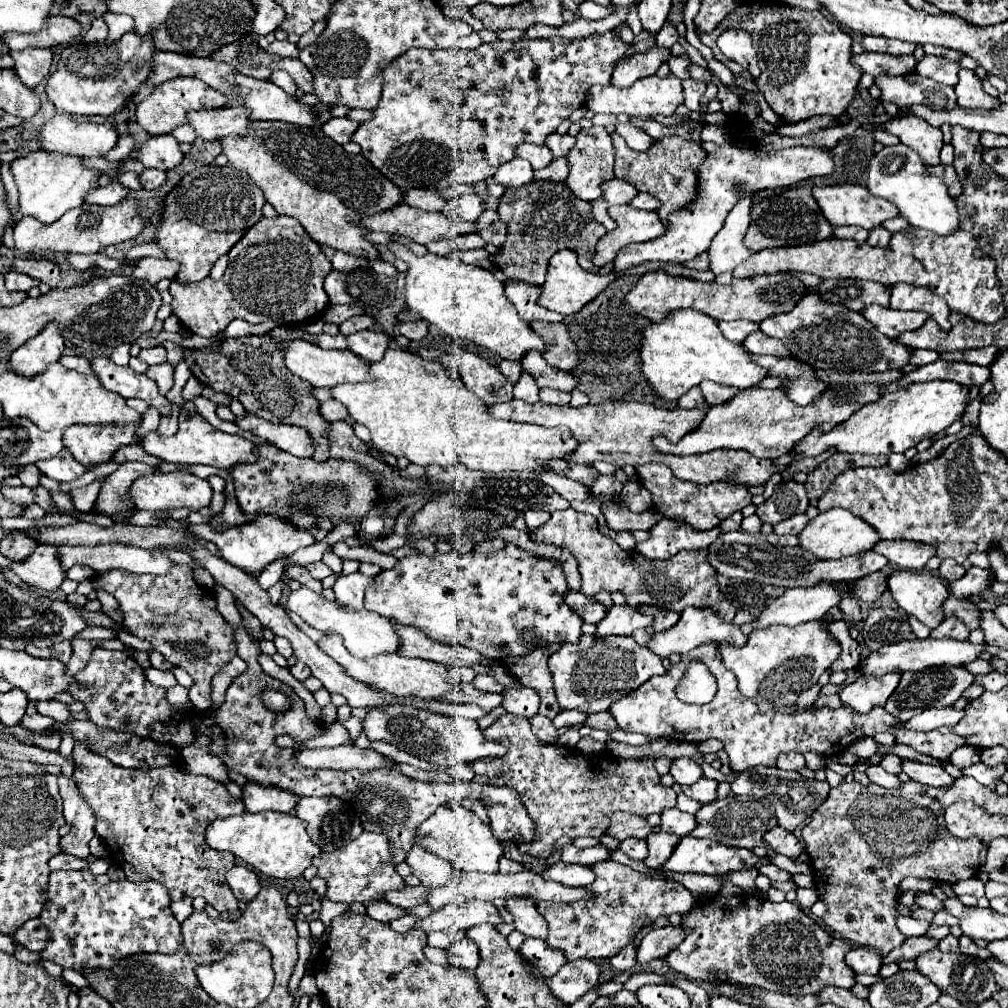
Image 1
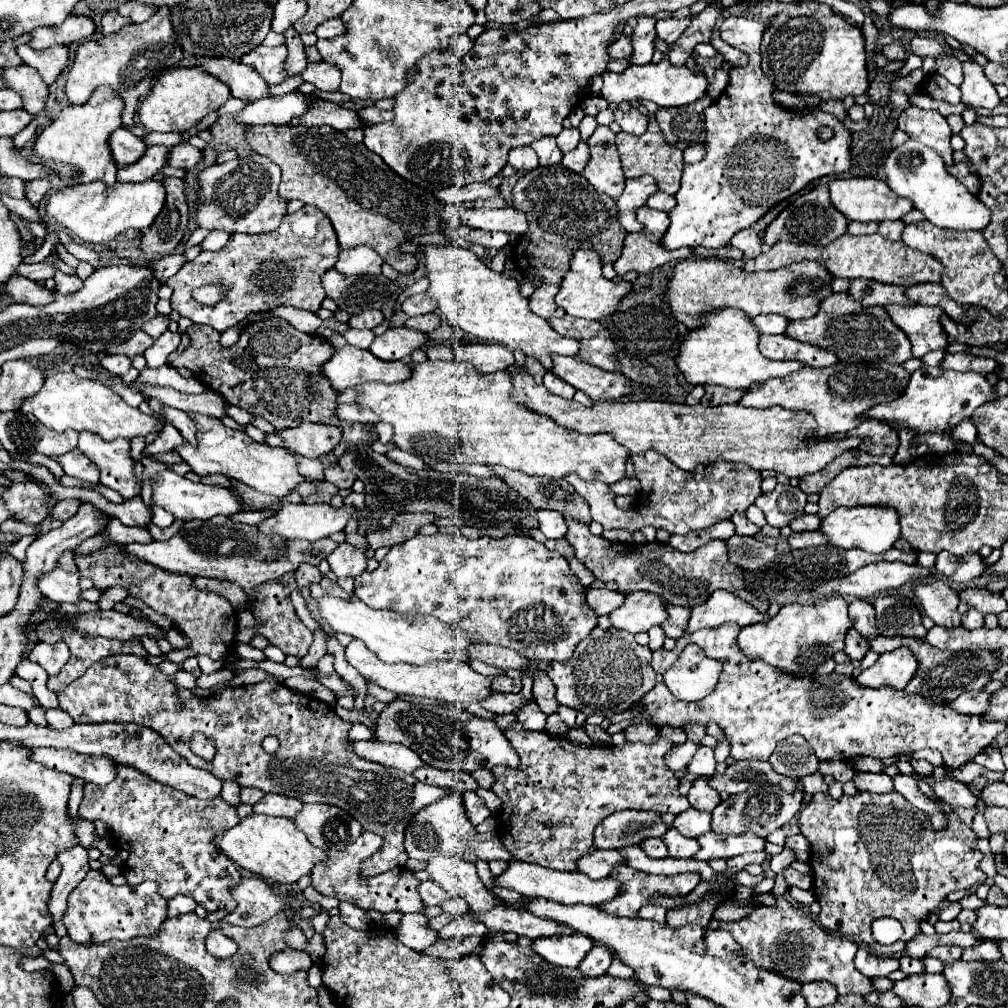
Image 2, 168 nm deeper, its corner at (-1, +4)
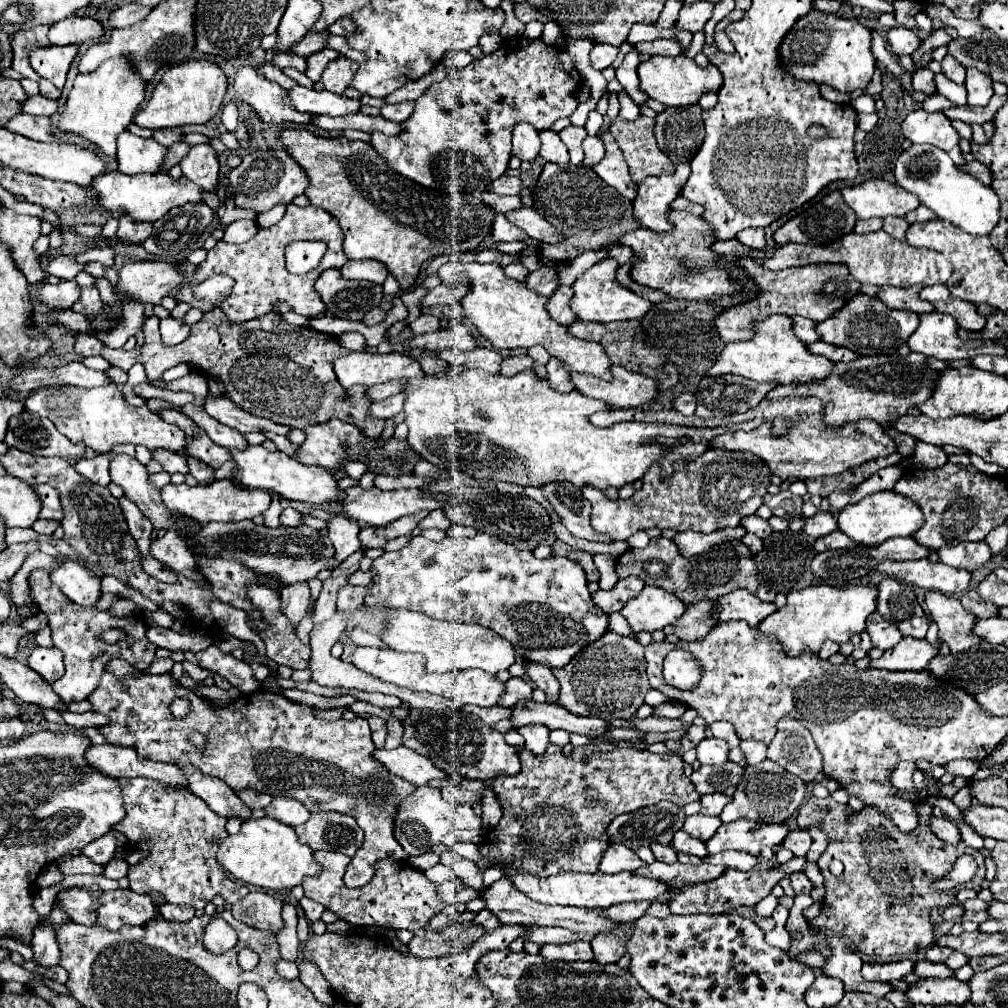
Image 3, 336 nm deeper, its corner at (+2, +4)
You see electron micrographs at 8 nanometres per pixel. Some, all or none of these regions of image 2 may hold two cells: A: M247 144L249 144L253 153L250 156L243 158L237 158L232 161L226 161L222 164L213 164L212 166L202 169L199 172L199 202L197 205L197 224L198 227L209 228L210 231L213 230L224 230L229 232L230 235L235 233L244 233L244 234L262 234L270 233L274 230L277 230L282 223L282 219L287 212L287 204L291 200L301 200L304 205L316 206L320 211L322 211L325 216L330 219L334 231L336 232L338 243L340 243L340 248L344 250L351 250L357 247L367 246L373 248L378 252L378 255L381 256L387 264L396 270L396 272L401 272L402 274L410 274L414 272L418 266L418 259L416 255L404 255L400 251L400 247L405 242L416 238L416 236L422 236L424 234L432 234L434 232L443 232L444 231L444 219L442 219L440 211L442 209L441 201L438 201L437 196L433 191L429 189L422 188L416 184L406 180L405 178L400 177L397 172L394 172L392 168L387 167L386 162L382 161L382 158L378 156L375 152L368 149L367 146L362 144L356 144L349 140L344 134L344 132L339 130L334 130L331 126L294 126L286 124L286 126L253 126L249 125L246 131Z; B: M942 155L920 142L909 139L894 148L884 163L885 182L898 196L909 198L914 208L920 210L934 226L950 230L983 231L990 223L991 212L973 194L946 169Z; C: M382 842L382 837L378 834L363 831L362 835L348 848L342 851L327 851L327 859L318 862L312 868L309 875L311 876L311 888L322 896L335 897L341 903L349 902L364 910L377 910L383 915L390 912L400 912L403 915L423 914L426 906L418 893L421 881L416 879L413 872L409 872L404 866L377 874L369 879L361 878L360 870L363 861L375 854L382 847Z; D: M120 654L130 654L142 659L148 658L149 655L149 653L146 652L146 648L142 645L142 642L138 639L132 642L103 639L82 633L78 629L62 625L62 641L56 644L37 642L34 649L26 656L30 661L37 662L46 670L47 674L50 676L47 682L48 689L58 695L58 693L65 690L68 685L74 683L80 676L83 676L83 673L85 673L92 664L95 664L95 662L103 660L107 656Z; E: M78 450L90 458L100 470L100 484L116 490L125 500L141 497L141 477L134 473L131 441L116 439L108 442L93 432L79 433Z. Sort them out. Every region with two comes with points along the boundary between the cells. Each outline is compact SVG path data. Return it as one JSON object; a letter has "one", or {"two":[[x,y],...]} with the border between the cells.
{"A":{"two":[[253,153],[266,155],[279,167],[280,185],[278,192],[288,201]]},"B":"one","C":"one","D":{"two":[[62,640],[69,649],[69,658],[61,669],[50,677]]},"E":"one"}

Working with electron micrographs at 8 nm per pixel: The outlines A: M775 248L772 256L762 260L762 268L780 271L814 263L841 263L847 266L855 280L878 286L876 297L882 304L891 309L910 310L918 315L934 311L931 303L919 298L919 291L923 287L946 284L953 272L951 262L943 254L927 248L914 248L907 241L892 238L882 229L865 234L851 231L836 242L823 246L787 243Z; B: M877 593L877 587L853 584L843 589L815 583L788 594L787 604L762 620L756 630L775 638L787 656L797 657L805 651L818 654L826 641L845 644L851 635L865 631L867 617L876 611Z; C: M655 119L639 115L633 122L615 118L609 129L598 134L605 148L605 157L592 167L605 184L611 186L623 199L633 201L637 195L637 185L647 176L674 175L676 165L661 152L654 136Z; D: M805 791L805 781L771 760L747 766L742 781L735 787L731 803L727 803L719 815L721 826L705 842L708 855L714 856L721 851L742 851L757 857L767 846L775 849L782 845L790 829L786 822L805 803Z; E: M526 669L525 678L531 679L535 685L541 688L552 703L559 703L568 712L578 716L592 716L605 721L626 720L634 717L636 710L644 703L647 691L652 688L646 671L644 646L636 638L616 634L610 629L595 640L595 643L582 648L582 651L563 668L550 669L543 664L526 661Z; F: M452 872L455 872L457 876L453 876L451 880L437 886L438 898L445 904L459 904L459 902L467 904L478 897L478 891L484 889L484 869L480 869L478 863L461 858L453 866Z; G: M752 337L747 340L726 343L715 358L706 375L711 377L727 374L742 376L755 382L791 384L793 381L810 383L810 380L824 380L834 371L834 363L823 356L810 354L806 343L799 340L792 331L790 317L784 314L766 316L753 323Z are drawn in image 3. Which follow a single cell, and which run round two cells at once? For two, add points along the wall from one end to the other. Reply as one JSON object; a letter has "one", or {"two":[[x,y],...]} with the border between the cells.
{"A":{"two":[[923,286],[921,284],[914,284],[912,286],[886,285],[879,287]]},"B":"one","C":{"two":[[609,129],[609,132],[618,144],[618,148],[622,152],[630,177],[637,183]]},"D":{"two":[[785,823],[763,823],[753,819],[742,818],[722,824]]},"E":{"two":[[552,669],[551,671],[559,684],[558,702]]},"F":{"two":[[456,876],[467,885],[477,891]]},"G":"one"}

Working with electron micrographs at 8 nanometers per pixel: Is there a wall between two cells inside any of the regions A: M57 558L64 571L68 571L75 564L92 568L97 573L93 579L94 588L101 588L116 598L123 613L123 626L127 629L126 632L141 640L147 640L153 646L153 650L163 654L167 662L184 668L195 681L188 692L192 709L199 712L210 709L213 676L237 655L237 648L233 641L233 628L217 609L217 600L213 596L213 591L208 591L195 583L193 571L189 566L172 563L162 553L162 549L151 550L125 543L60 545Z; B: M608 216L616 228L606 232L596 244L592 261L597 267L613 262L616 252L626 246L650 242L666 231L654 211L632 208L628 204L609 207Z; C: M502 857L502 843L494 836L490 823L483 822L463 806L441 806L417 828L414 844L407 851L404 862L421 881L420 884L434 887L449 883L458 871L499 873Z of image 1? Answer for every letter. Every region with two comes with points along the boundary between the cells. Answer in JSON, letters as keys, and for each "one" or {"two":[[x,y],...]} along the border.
{"A":{"two":[[172,563],[167,571],[159,574],[135,574],[122,568],[109,569],[97,574]]},"B":"one","C":{"two":[[414,843],[420,843],[440,857],[447,859],[458,870]]}}

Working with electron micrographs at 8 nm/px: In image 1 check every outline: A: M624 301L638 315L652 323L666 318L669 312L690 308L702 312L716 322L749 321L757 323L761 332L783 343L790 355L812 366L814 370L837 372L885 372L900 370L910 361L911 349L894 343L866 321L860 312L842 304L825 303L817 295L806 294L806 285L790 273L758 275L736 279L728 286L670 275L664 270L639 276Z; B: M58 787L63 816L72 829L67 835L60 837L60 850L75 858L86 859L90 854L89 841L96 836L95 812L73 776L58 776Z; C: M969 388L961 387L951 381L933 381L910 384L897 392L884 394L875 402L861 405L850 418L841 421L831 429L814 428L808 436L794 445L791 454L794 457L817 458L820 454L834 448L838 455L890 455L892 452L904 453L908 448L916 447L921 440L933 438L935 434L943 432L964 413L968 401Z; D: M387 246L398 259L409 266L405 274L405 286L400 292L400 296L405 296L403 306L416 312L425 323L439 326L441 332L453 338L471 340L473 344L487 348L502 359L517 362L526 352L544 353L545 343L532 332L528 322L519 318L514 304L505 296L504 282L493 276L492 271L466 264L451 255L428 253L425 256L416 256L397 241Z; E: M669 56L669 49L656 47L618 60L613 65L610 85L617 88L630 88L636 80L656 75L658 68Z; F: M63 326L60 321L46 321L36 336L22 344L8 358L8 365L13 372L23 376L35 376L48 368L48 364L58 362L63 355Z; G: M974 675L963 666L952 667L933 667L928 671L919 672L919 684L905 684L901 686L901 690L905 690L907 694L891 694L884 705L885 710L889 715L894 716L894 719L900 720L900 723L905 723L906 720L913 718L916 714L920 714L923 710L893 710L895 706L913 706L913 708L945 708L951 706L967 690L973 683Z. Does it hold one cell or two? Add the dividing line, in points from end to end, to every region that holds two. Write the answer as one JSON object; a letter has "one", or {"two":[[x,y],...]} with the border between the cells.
{"A":{"two":[[806,294],[789,311],[769,315],[757,324]]},"B":"one","C":"one","D":"one","E":"one","F":"one","G":"one"}

